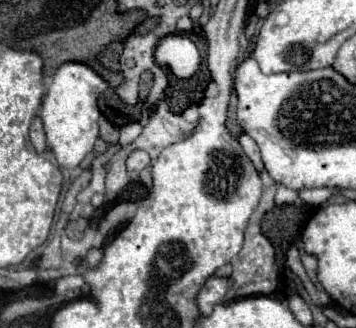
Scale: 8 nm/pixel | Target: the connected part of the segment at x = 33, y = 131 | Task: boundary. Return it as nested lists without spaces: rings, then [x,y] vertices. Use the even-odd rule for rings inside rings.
[[[36,118],[32,122],[32,128],[30,128],[30,142],[32,146],[38,150],[38,152],[44,152],[48,146],[46,146],[46,136],[44,136],[44,128],[42,128],[42,120]]]

